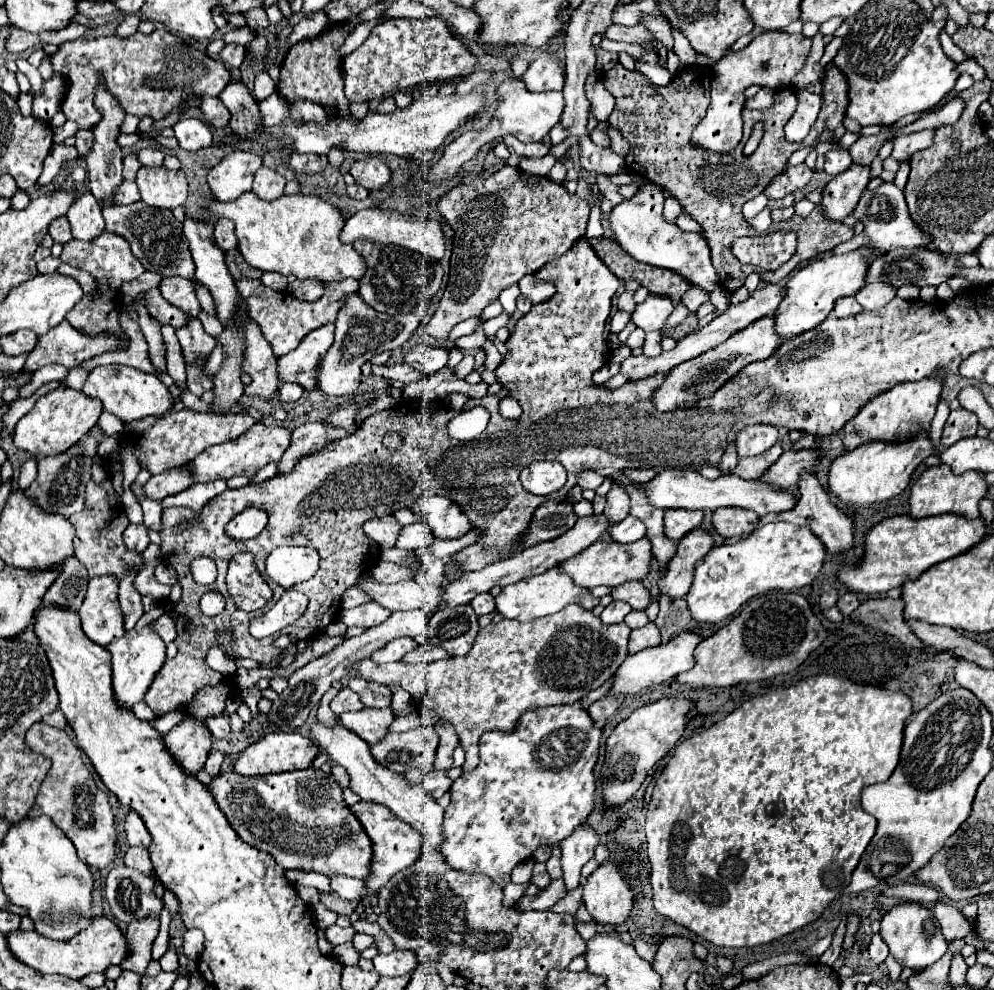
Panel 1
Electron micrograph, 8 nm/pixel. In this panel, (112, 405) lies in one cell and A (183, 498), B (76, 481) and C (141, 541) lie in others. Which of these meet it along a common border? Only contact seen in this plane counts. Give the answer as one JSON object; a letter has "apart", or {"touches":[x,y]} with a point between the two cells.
{"A":"apart","B":"apart","C":"apart"}

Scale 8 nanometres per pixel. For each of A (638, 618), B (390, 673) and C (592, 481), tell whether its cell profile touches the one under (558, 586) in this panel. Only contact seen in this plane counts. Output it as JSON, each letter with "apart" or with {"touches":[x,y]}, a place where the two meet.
{"A":"apart","B":{"touches":[549,615]},"C":"apart"}

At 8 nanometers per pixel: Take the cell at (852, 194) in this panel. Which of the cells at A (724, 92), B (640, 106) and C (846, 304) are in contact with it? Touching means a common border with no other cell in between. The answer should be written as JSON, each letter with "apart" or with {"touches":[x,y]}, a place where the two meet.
{"A":"apart","B":{"touches":[826,217]},"C":"apart"}

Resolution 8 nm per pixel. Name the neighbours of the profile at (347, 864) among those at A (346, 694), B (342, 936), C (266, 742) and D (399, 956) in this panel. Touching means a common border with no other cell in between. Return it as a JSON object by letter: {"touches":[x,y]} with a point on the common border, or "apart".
{"A":"apart","B":"apart","C":{"touches":[269,773]},"D":"apart"}

